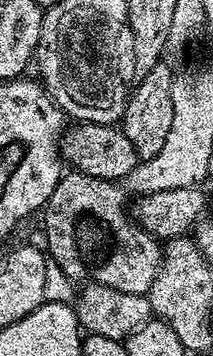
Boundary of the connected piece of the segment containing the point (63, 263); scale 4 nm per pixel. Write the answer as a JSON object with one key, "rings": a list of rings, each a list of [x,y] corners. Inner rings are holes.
{"rings":[[[79,172],[65,173],[42,211],[43,245],[55,269],[57,266],[76,284],[97,282],[123,294],[147,295],[162,265],[162,246],[137,225],[128,201],[129,195],[115,182]]]}

